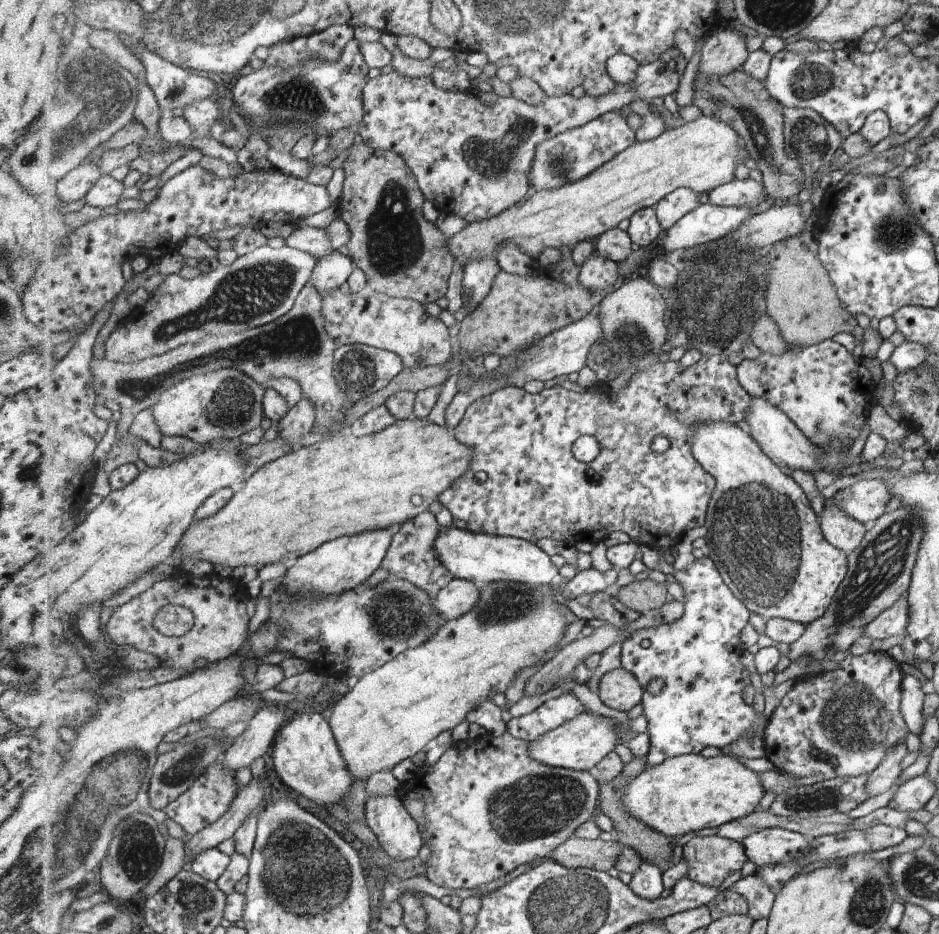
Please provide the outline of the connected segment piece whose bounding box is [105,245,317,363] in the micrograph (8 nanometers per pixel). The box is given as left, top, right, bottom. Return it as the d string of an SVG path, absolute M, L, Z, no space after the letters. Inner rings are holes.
M287 245L275 250L259 247L241 255L233 264L219 265L188 280L172 273L150 294L141 308L133 309L123 324L105 342L105 358L121 363L162 355L182 344L207 336L225 336L263 327L285 316L309 283L317 261L306 251Z

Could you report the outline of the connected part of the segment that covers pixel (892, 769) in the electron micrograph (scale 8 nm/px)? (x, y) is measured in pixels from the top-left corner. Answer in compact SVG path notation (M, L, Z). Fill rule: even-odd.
M904 742L898 743L891 752L887 752L886 758L879 767L870 774L867 782L871 796L881 794L891 787L900 774L900 759L908 752Z

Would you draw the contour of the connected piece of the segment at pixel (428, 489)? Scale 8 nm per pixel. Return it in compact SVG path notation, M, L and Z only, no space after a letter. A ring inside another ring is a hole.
M412 418L405 421L397 421L397 424L386 428L383 432L378 432L374 435L367 435L364 437L355 436L349 430L342 431L341 434L334 434L327 436L322 441L316 442L307 447L301 447L298 450L293 450L274 461L268 462L265 466L259 469L252 470L245 480L244 487L238 490L231 498L230 503L227 504L219 514L206 518L205 520L196 520L191 523L186 535L183 536L181 542L174 550L174 556L179 556L181 560L185 558L197 558L197 560L209 560L213 564L223 564L223 566L254 566L260 569L275 562L282 562L285 558L298 560L301 556L308 555L321 548L325 543L337 540L344 536L353 536L361 534L370 530L381 530L389 528L394 524L409 522L417 518L423 512L430 510L430 507L435 504L438 498L453 484L457 483L462 476L465 476L470 471L471 462L475 460L475 450L469 448L467 444L461 444L459 438L456 436L454 426L434 424L427 420L427 418Z

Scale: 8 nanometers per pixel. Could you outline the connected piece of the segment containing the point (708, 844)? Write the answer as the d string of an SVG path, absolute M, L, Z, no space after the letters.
M716 835L695 837L683 847L683 857L689 866L685 877L709 887L721 886L725 877L740 871L750 861L742 843Z

